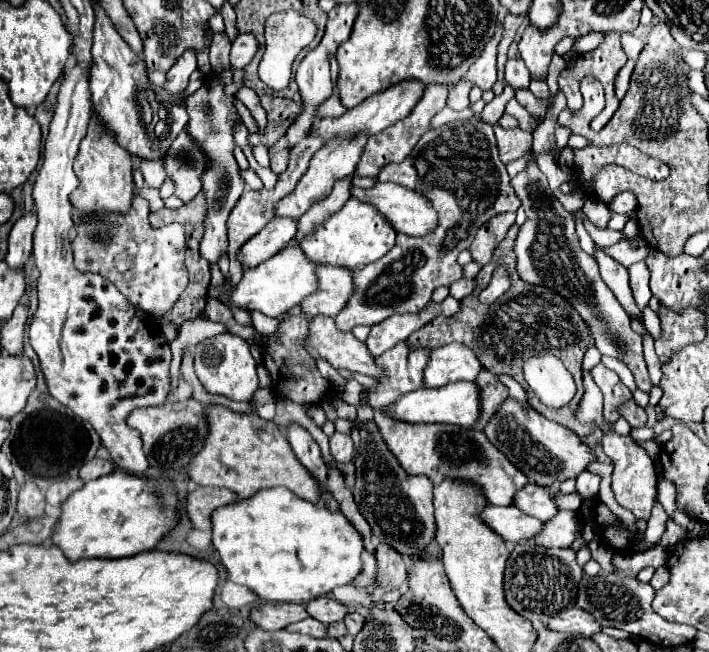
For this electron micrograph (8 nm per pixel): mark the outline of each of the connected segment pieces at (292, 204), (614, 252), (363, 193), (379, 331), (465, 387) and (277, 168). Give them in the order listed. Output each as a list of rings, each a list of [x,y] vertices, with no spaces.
[[[356,135],[354,139],[332,139],[326,147],[318,149],[314,153],[314,157],[310,159],[310,167],[308,171],[302,175],[302,179],[298,181],[296,189],[286,195],[284,199],[280,199],[274,207],[274,215],[276,217],[292,217],[292,219],[300,219],[314,203],[326,199],[330,193],[332,193],[332,187],[338,179],[344,179],[348,175],[352,175],[356,171],[356,165],[358,165],[358,159],[360,159],[360,153],[366,145],[368,137],[364,135]]]
[[[628,239],[620,241],[620,243],[616,243],[616,245],[610,245],[610,247],[600,247],[600,245],[596,245],[596,249],[602,249],[604,253],[608,253],[614,261],[618,261],[618,263],[624,265],[624,267],[630,267],[632,263],[646,259],[646,253],[644,253],[642,249],[636,249],[636,251],[634,251],[634,249],[630,247]]]
[[[376,183],[374,187],[370,189],[360,189],[360,187],[352,187],[350,189],[352,197],[354,199],[360,199],[362,203],[368,203],[376,209],[380,209],[380,215],[384,215],[384,219],[388,219],[392,223],[392,227],[396,227],[398,233],[406,233],[406,235],[416,235],[416,237],[422,237],[426,233],[430,233],[434,227],[436,227],[436,211],[432,209],[430,201],[412,191],[412,189],[406,189],[402,185],[396,185],[396,183]]]
[[[446,297],[444,303],[428,303],[428,307],[424,307],[424,311],[420,311],[420,313],[392,315],[386,321],[372,327],[372,331],[366,339],[368,351],[372,353],[372,357],[378,357],[384,351],[392,349],[396,343],[406,341],[414,331],[418,331],[420,327],[430,323],[434,317],[438,317],[438,315],[452,317],[452,315],[456,315],[456,311],[460,311],[460,301],[454,297]]]
[[[452,383],[452,387],[440,389],[422,387],[406,393],[402,399],[396,399],[396,403],[384,407],[384,413],[396,421],[408,423],[450,423],[460,427],[472,427],[480,415],[478,389],[474,383]]]
[[[282,137],[276,141],[276,145],[270,147],[270,169],[280,175],[284,173],[288,166],[288,155],[290,155],[290,143]]]

